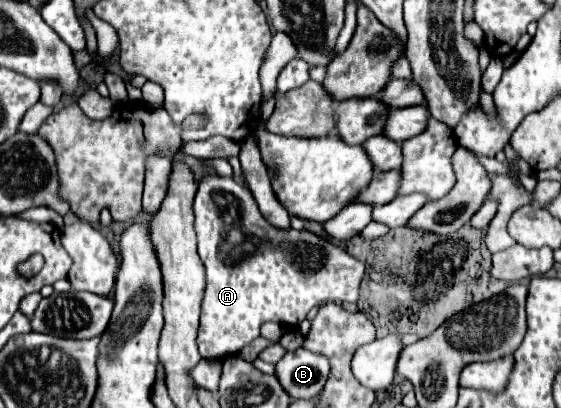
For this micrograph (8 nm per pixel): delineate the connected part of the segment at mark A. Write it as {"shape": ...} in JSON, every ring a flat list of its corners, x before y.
{"shape":[[206,174,194,198,198,256,206,268,198,352,206,360,240,352,260,336,264,322,298,326,322,300,356,302,364,264,342,248,302,230,278,230,258,210,252,194,234,178]]}

